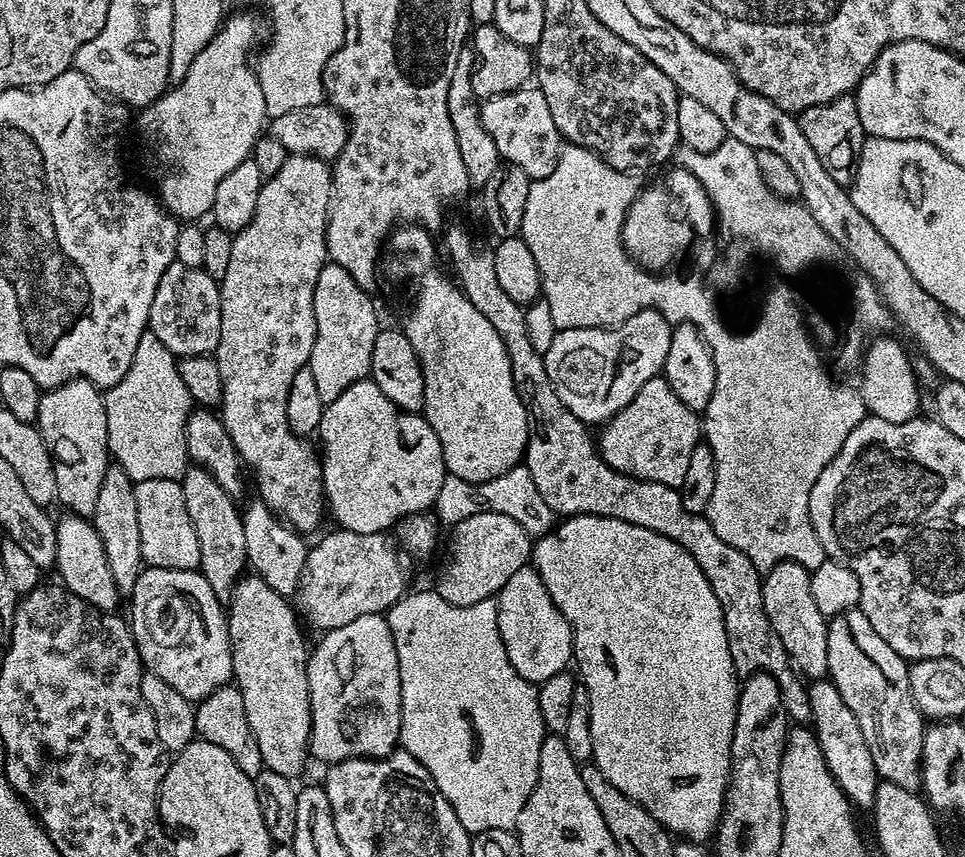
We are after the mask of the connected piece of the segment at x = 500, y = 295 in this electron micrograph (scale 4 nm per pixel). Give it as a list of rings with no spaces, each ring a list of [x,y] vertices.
[[[450,224],[443,229],[445,246],[443,244],[442,248],[452,259],[451,271],[465,298],[472,303],[474,310],[490,321],[498,338],[502,338],[502,346],[506,346],[510,374],[528,415],[528,441],[522,462],[530,470],[530,478],[534,478],[534,486],[538,486],[542,502],[546,502],[546,506],[550,506],[550,510],[560,518],[618,518],[634,526],[646,526],[646,530],[654,530],[654,534],[662,534],[678,542],[678,546],[686,549],[690,558],[698,562],[702,574],[706,574],[706,582],[710,582],[710,590],[714,590],[714,598],[718,598],[718,606],[722,606],[726,642],[730,646],[730,658],[737,677],[747,678],[755,672],[770,673],[782,690],[782,702],[789,717],[796,722],[811,721],[808,689],[788,659],[782,638],[774,634],[774,626],[770,626],[770,618],[766,618],[766,606],[762,606],[762,574],[754,562],[750,562],[742,550],[730,546],[730,542],[722,542],[722,538],[714,534],[714,526],[710,526],[707,515],[695,516],[688,512],[677,489],[662,482],[627,476],[625,472],[611,468],[600,457],[597,441],[593,433],[592,436],[588,433],[591,432],[589,425],[576,418],[558,398],[547,377],[544,357],[534,350],[526,334],[524,308],[502,291],[502,285],[494,274],[491,255],[487,251],[476,252],[471,234],[460,224]]]

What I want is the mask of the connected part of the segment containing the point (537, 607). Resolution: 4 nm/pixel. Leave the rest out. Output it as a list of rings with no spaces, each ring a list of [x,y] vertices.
[[[525,566],[516,574],[512,574],[510,580],[500,588],[495,602],[498,630],[502,634],[502,642],[506,646],[506,658],[512,660],[514,670],[518,670],[518,674],[522,678],[526,678],[538,686],[542,682],[546,682],[546,678],[569,667],[570,661],[573,659],[572,627],[570,622],[566,622],[562,610],[558,610],[558,606],[554,606],[554,598],[550,598],[550,590],[546,590],[546,586],[535,568]]]

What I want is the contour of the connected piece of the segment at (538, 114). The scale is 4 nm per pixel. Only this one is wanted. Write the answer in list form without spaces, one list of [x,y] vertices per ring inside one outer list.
[[[525,86],[485,100],[480,105],[480,117],[482,126],[486,126],[490,138],[494,138],[494,146],[498,146],[501,161],[522,166],[529,180],[546,178],[546,174],[558,166],[562,137],[558,126],[554,126],[554,114],[550,114],[550,106],[546,106],[546,98],[539,88]]]

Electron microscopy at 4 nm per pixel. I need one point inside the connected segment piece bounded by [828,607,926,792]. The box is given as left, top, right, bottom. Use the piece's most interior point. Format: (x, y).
(873, 680)

